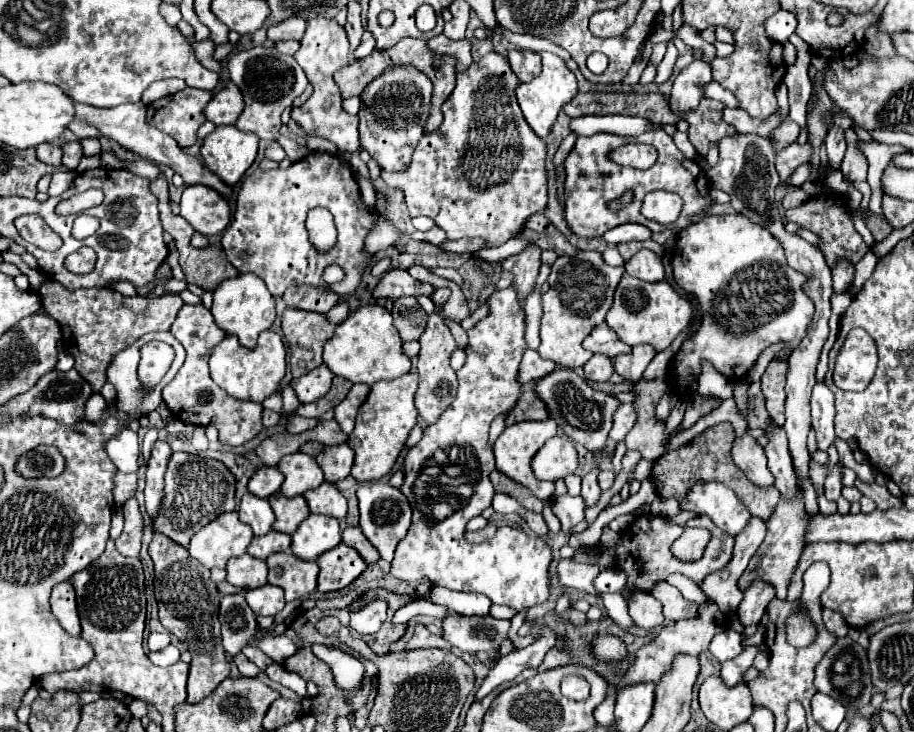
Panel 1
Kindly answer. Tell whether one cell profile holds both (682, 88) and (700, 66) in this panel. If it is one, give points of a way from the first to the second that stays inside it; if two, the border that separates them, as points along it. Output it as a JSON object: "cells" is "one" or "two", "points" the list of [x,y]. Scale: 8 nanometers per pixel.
{"cells":"one","points":[[687,77]]}

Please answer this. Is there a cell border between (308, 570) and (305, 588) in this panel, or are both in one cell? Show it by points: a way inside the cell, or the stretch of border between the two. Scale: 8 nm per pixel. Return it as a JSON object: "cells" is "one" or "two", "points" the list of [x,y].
{"cells":"one","points":[[309,580]]}

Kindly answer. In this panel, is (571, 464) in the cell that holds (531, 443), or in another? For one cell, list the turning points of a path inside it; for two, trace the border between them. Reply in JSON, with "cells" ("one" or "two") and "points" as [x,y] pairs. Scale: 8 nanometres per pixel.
{"cells":"two","points":[[554,482],[538,480],[532,470],[532,460],[539,452],[539,449],[549,439],[556,436]]}

